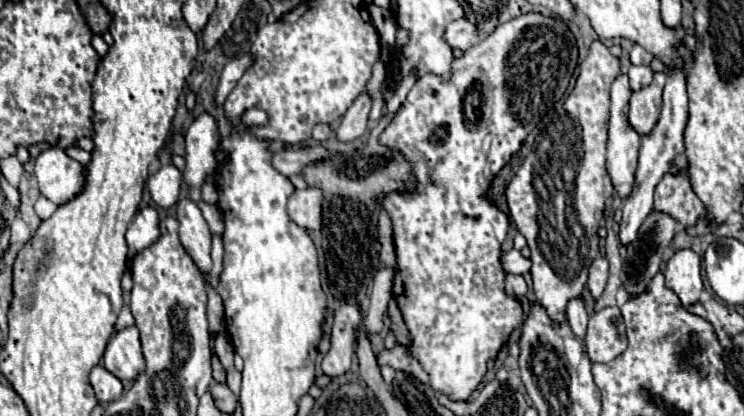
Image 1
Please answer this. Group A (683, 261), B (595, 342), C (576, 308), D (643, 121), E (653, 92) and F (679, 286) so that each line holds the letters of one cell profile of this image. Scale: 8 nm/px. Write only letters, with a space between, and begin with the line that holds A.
A F
B
C
D E

